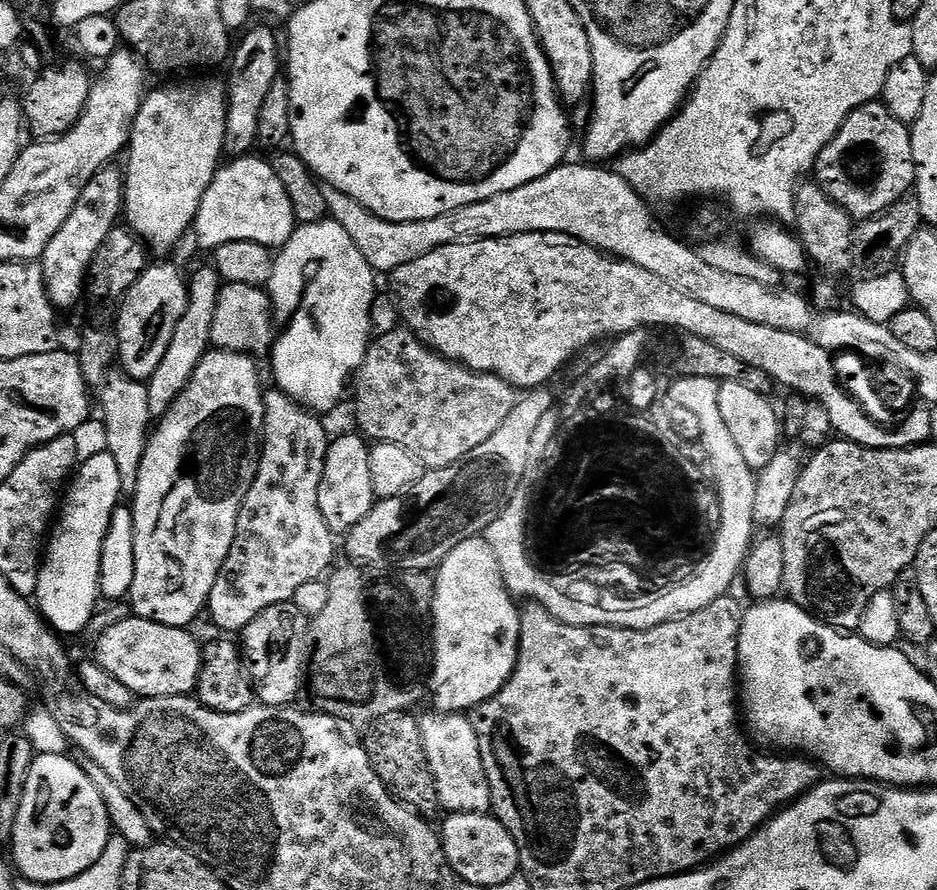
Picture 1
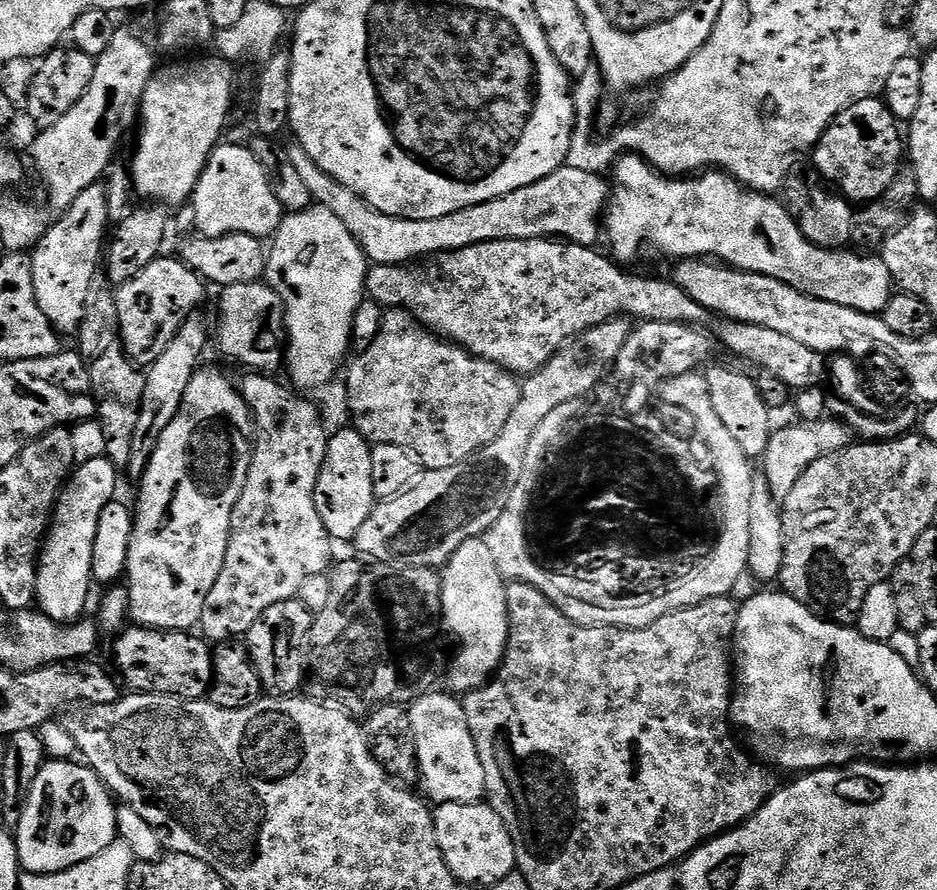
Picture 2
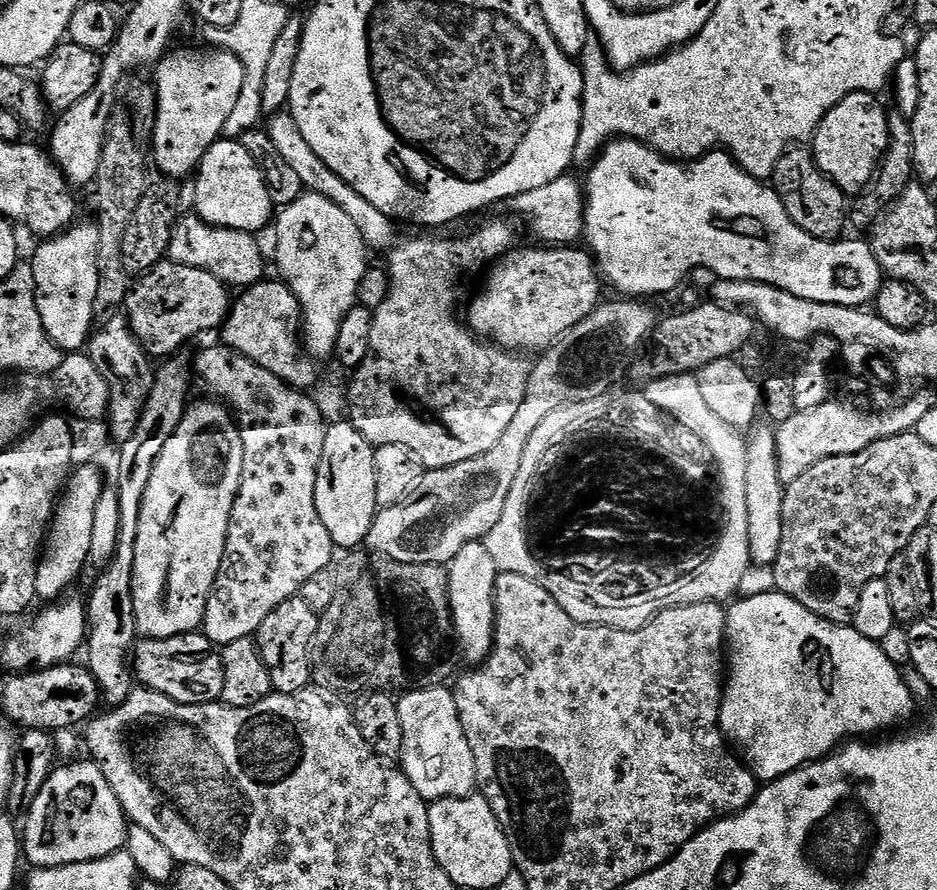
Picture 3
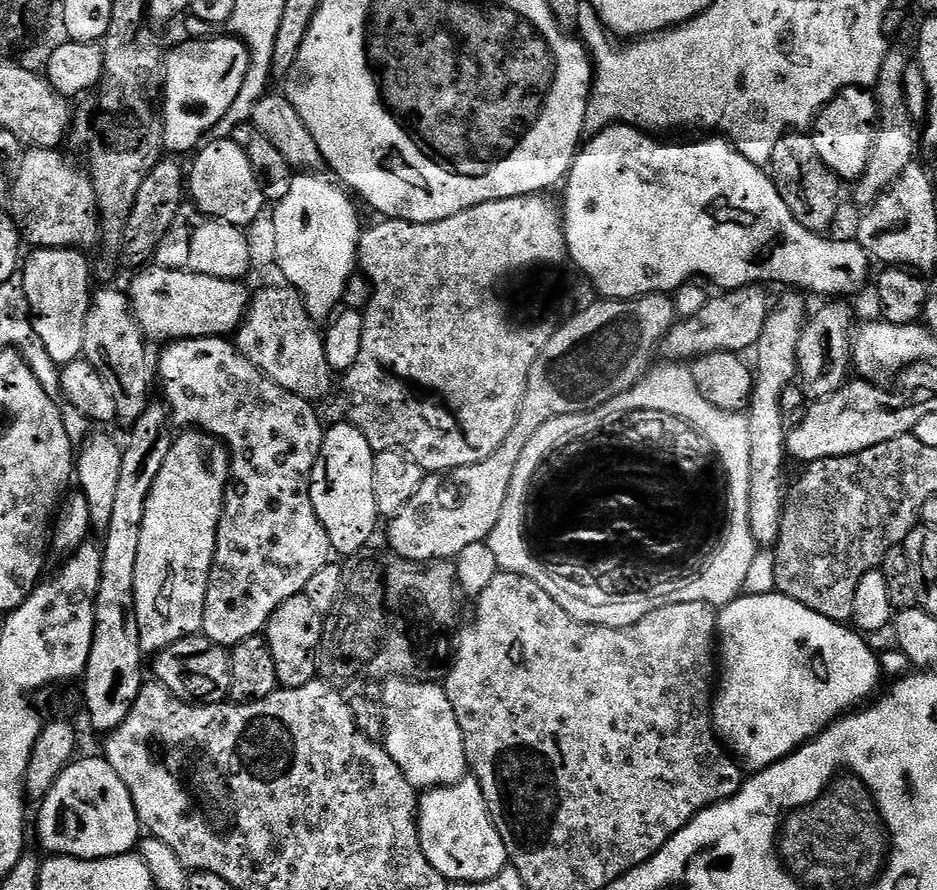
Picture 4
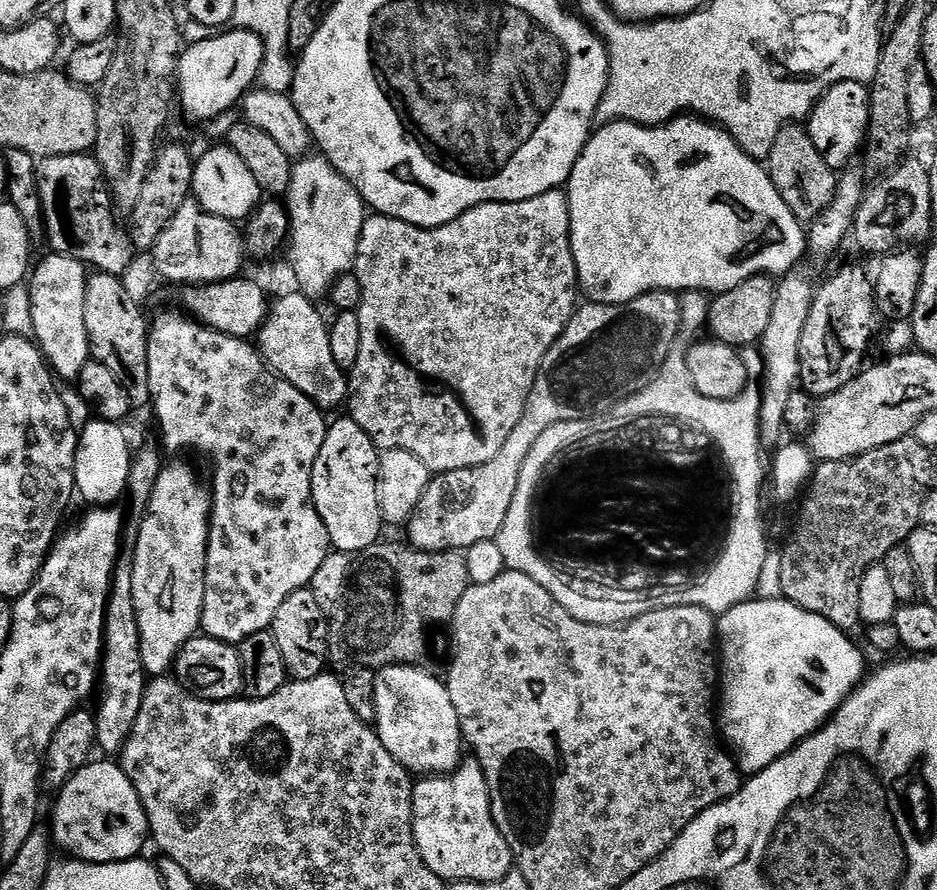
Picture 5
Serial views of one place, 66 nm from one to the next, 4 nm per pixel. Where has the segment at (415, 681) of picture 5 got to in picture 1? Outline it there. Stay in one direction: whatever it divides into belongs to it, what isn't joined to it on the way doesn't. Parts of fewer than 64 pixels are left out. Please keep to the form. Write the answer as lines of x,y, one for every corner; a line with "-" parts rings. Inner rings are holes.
428,710
425,716
419,717
419,722
426,758
434,774
441,809
448,814
488,812
492,806
490,782
486,778
482,750
478,750
478,734
474,730
471,719
459,712

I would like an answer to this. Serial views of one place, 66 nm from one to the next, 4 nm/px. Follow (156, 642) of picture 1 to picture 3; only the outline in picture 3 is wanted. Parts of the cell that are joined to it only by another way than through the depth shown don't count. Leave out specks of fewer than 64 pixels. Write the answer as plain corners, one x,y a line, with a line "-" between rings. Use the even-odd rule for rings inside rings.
199,631
161,640
141,639
134,649
132,666
135,679
143,687
166,694
179,704
215,704
224,694
224,657

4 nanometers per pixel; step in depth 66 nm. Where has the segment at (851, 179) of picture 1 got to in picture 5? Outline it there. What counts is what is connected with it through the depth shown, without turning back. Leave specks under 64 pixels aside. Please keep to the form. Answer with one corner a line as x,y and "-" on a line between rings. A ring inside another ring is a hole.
843,80
831,84
821,92
819,100
806,118
808,137
814,142
814,150
822,154
826,166
843,170
853,163
852,160
865,147
868,134
868,85

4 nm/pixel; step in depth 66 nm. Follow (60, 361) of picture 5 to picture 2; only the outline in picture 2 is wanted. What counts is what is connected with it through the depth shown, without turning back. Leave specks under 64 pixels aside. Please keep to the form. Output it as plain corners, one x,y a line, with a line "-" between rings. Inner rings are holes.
103,183
82,190
67,212
59,217
60,221
57,224
55,221
31,249
34,294
38,298
38,306
42,306
42,314
46,314
52,327
61,334
75,333
82,322
82,314
86,314
90,282
98,275
99,268
96,267
99,264
101,267
102,253
109,235
109,195

